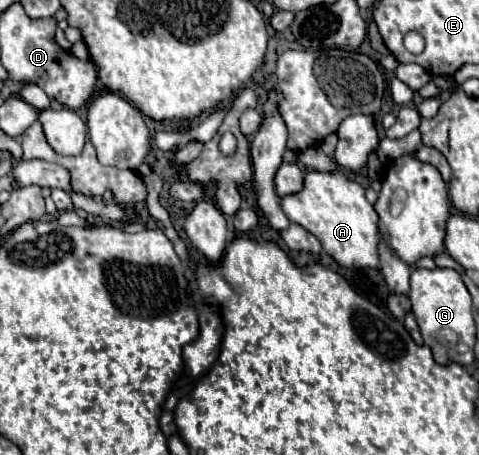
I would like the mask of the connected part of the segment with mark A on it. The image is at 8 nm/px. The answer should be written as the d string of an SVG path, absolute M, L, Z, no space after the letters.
M307 170L303 176L303 188L295 194L281 196L281 208L291 222L297 222L309 230L321 242L323 250L341 266L379 268L377 212L367 202L363 186L349 180L341 170Z

